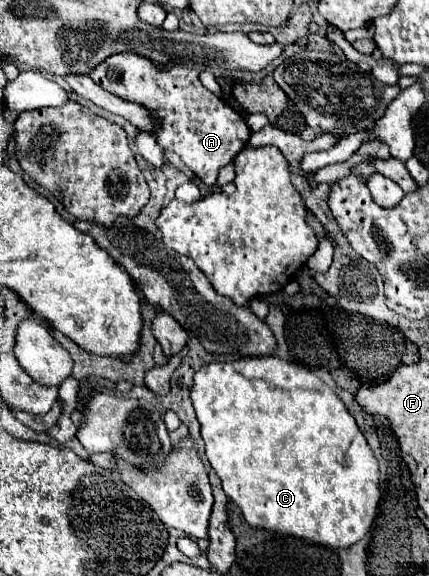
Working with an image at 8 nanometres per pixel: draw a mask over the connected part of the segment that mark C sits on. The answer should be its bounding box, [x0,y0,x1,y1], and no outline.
[191,354,381,549]

